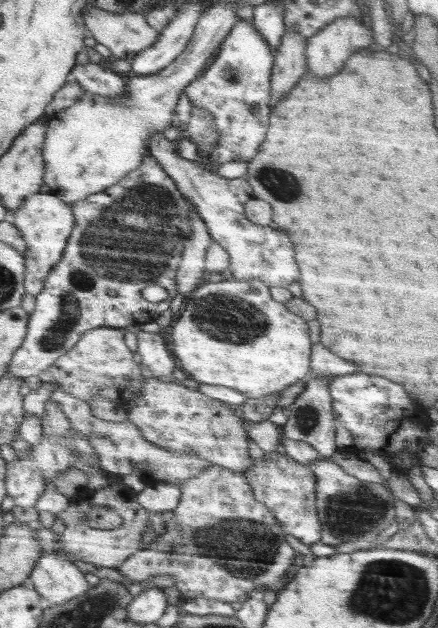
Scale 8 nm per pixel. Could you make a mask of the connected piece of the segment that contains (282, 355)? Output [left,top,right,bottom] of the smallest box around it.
[171,279,311,398]

